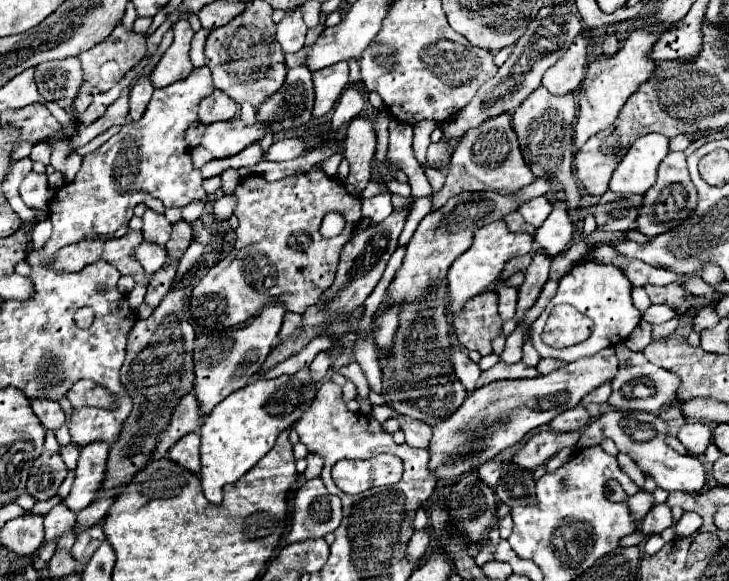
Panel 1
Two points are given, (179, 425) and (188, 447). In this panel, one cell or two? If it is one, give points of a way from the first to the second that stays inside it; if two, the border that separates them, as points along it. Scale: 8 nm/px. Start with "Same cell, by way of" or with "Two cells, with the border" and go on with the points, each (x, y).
Two cells, with the border (167, 458), (170, 448), (176, 442), (179, 442), (180, 438), (183, 438), (184, 436), (186, 436), (186, 434), (199, 433)

